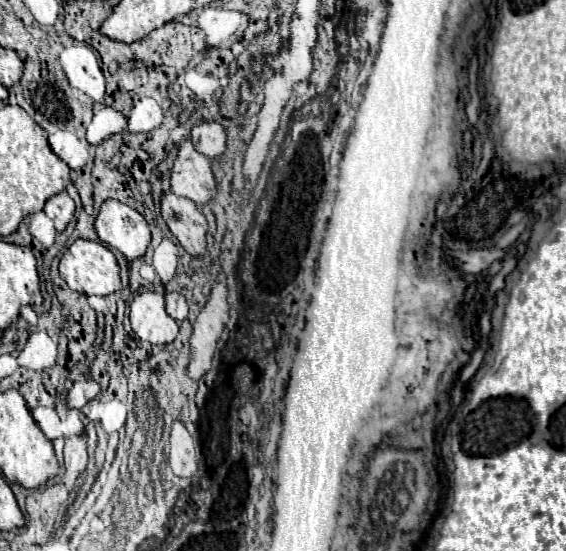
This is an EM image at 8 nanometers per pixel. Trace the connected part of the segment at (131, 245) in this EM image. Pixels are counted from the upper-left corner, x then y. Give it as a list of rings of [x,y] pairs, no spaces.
[[[107,199],[101,205],[95,219],[95,231],[105,245],[121,251],[127,261],[143,257],[149,245],[147,221],[141,213],[121,201]]]

